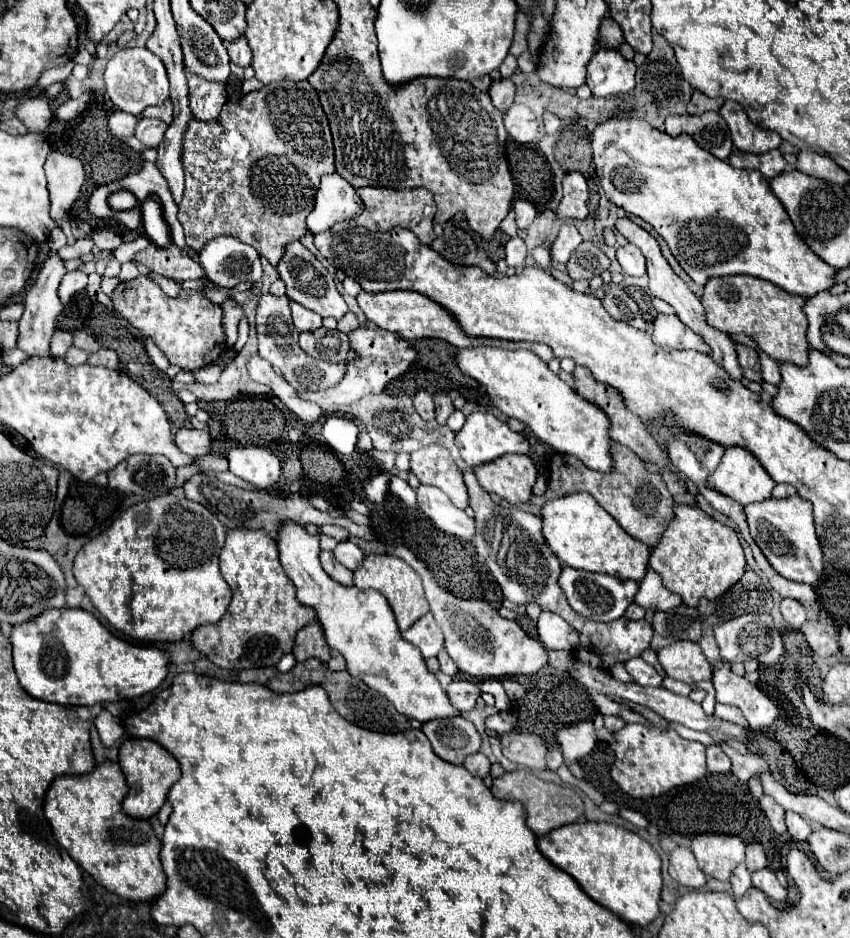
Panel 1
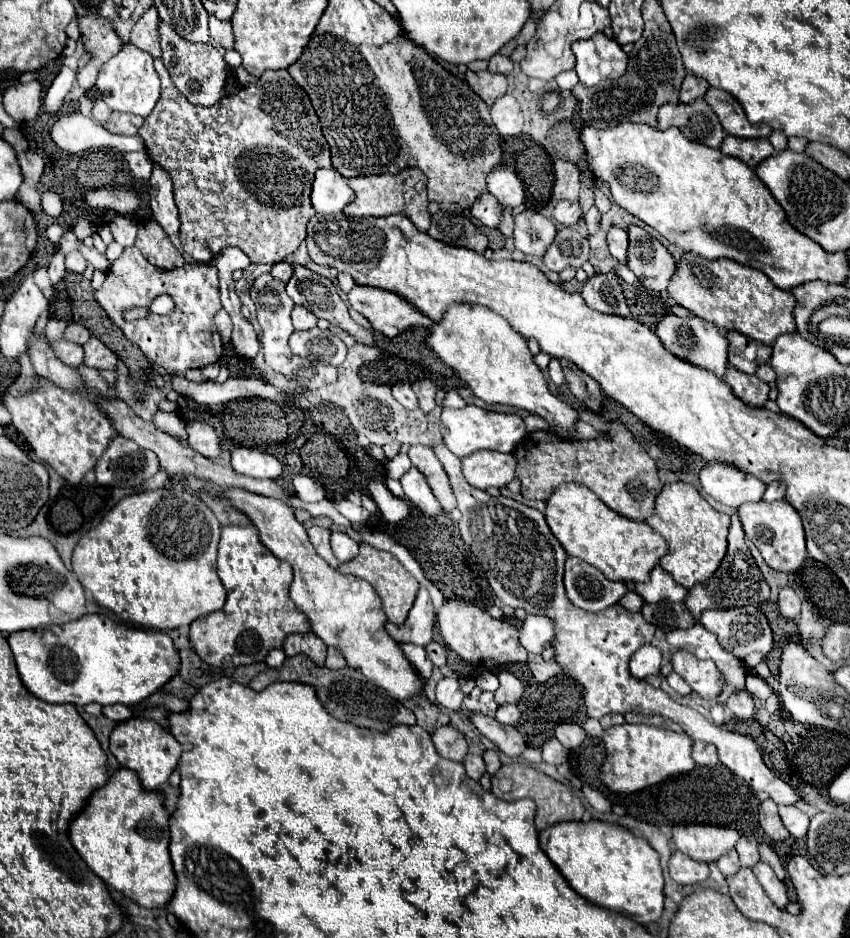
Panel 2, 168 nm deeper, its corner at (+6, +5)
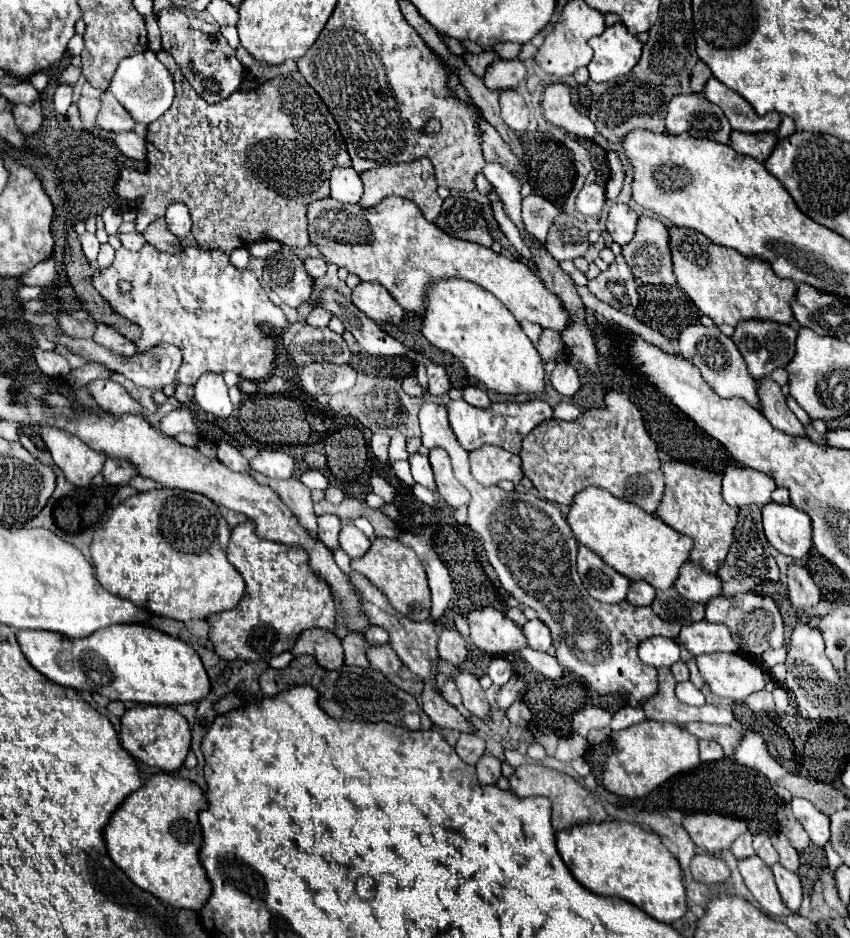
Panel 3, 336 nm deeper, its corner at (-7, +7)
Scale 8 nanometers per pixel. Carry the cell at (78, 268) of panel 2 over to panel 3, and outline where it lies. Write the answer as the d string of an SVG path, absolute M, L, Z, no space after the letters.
M84 232L84 234L80 236L80 242L82 242L84 256L86 256L90 262L94 262L94 260L96 260L96 254L98 254L98 246L100 246L98 238L96 238L94 234L90 234L90 232Z

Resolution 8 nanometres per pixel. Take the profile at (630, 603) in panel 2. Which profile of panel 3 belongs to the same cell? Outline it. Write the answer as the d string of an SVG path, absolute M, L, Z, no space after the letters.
M630 582L626 602L630 602L632 606L650 606L654 594L656 594L656 590L650 584L646 584L646 582Z

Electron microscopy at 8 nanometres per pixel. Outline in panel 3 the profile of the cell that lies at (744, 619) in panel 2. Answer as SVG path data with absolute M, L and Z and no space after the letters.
M742 592L730 598L710 598L706 604L706 620L708 622L720 622L730 628L730 634L734 642L748 654L760 656L768 648L780 648L784 644L784 624L778 606L770 596L754 594L754 592Z

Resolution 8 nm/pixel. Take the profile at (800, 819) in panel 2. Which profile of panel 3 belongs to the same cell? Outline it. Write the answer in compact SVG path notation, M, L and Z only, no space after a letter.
M794 798L790 804L792 804L792 812L794 812L796 820L804 826L804 830L808 832L812 844L824 848L824 844L830 838L830 818L826 814L818 812L804 798Z

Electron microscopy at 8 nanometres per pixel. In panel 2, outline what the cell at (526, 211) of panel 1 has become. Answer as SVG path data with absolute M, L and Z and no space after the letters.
M501 166L499 170L491 172L491 176L487 176L489 182L489 192L503 204L509 208L517 208L523 204L525 194L523 194L523 184L521 180L505 166Z

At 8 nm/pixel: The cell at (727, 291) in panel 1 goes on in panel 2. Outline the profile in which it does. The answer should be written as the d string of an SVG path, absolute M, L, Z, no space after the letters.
M685 252L683 262L677 266L677 272L669 284L669 294L679 306L707 322L717 324L721 330L737 330L767 346L773 344L777 336L797 330L793 320L793 310L797 306L795 296L789 290L779 290L763 272L751 266L741 266L733 260L713 262Z

